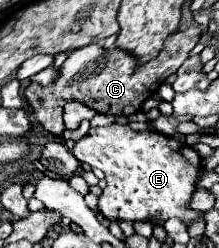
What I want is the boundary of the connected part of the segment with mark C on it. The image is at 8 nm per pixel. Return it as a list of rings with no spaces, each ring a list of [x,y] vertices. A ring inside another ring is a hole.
[[[189,27],[171,33],[165,39],[163,51],[147,63],[139,63],[129,51],[123,51],[117,45],[107,49],[99,43],[91,43],[83,49],[69,53],[67,61],[59,67],[59,77],[51,85],[43,87],[39,83],[29,83],[23,91],[25,101],[31,107],[36,121],[54,136],[61,135],[66,129],[63,121],[63,105],[69,101],[79,101],[85,107],[103,115],[133,115],[141,109],[145,99],[157,93],[159,85],[169,75],[177,73],[181,63],[189,57],[191,49],[199,43],[201,33],[203,33],[201,27]]]

